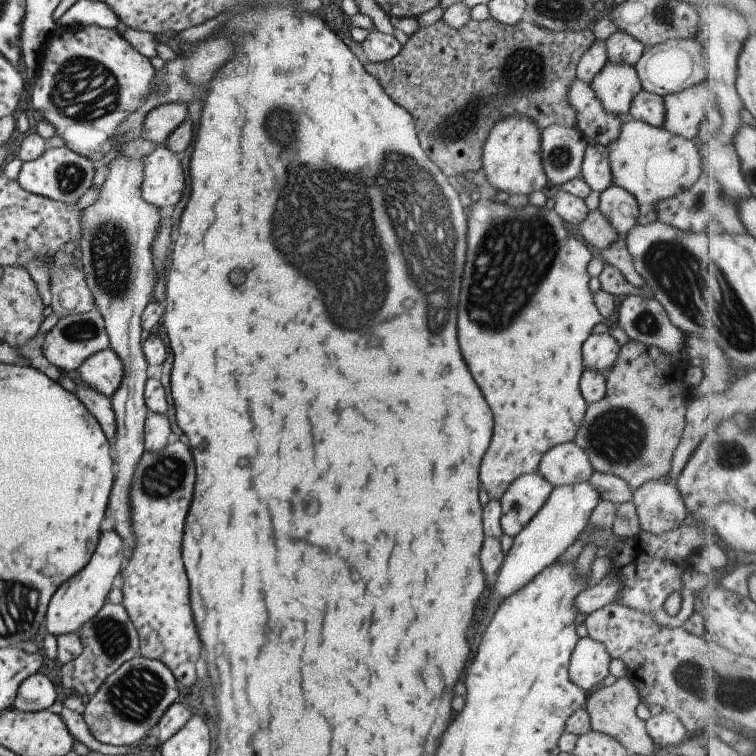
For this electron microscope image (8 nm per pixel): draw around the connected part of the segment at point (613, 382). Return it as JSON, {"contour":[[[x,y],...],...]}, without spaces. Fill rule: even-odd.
{"contour":[[[628,340],[619,346],[617,360],[604,373],[605,394],[599,402],[586,404],[585,414],[577,432],[573,436],[576,444],[585,452],[593,471],[610,474],[621,478],[634,491],[651,482],[666,478],[669,472],[673,452],[677,448],[681,436],[687,405],[691,401],[692,381],[683,382],[684,377],[693,377],[691,369],[684,368],[681,362],[671,362],[667,354],[663,354],[655,346],[647,346],[641,342]]]}

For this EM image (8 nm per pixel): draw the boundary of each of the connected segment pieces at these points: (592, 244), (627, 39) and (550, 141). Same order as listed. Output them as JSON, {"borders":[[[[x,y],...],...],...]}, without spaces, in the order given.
{"borders":[[[[598,209],[588,211],[583,222],[575,228],[577,236],[583,238],[584,242],[596,254],[600,250],[605,250],[609,244],[613,244],[619,235],[613,226],[607,222],[607,218]]],[[[615,30],[605,40],[607,62],[634,66],[643,50],[645,48],[637,38],[629,36],[629,34],[621,32],[621,30]]],[[[551,125],[541,131],[541,165],[548,182],[548,190],[580,176],[580,166],[586,142],[577,129]]]]}

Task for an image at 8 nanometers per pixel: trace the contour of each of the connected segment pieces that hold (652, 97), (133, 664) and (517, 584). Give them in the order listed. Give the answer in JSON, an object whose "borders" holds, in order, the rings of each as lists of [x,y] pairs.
{"borders":[[[[641,89],[631,100],[627,118],[646,122],[654,127],[661,127],[665,114],[663,102],[662,96],[657,96],[651,92],[647,92],[647,90]]],[[[135,656],[105,677],[84,705],[81,718],[85,721],[89,734],[100,743],[133,746],[147,736],[146,740],[151,741],[161,714],[179,694],[175,681],[173,674],[162,662]]],[[[587,481],[553,487],[545,504],[512,539],[512,545],[505,553],[499,574],[492,584],[495,598],[499,598],[500,601],[509,598],[517,590],[521,590],[521,586],[525,586],[535,574],[539,574],[563,554],[585,529],[589,512],[595,508],[599,500],[599,492]]]]}

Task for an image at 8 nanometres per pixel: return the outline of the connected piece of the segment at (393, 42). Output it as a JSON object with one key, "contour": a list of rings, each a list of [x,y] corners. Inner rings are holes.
{"contour":[[[377,29],[368,31],[360,43],[360,57],[364,62],[380,63],[393,58],[399,50],[399,42],[391,34],[383,34]]]}

